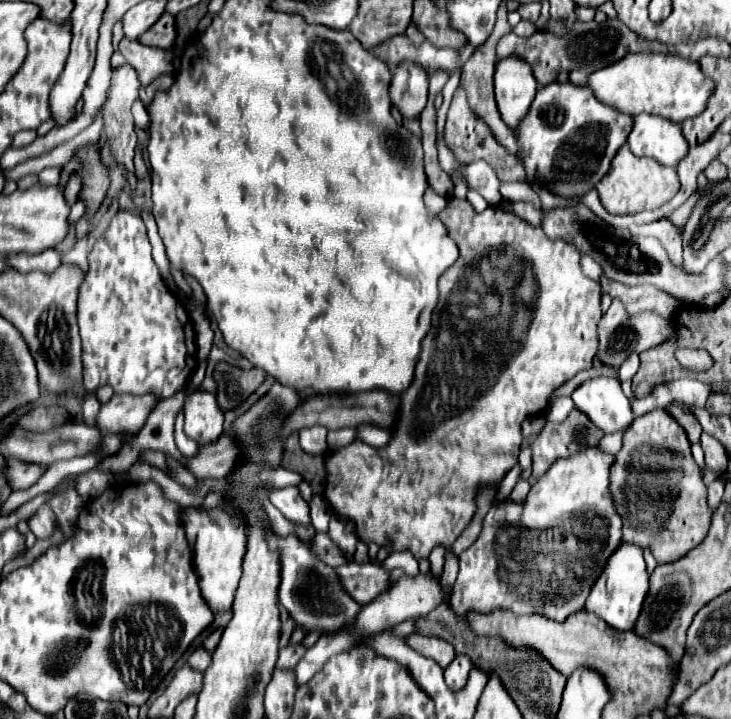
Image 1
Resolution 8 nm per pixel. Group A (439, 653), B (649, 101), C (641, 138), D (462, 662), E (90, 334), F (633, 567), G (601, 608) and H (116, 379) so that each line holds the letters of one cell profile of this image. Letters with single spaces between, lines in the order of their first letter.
A
B
C
D
E H
F G

